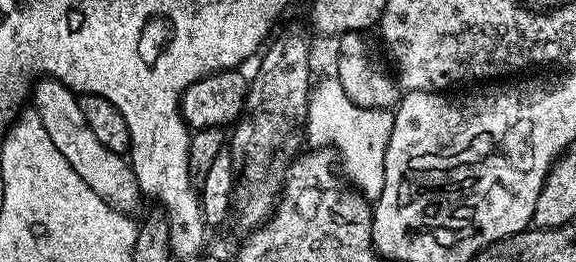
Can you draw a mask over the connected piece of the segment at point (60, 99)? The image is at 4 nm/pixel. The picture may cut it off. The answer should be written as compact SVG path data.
M40 77L33 86L33 108L41 116L42 130L49 132L53 145L69 164L73 164L73 172L101 196L115 210L124 212L135 212L139 206L139 194L141 198L141 187L135 179L134 169L124 155L113 152L97 140L93 128L85 121L85 112L81 112L79 98L75 91L69 89L64 82L58 82L55 78Z

